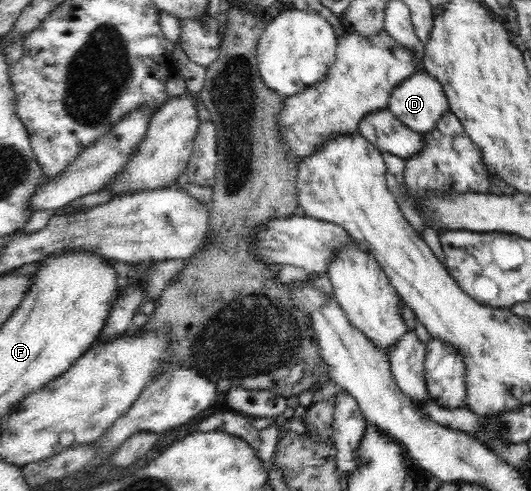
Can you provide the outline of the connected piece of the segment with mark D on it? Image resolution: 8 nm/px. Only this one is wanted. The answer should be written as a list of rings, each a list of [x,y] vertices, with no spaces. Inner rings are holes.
[[[426,70],[414,73],[400,85],[397,85],[391,91],[387,107],[400,122],[418,133],[434,129],[444,113],[451,111],[450,102],[448,102],[442,84]]]

